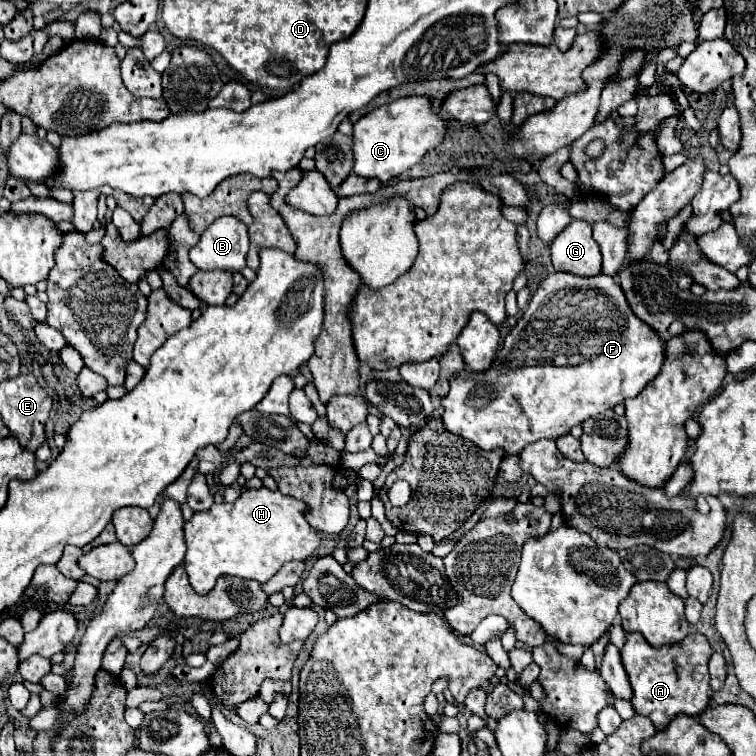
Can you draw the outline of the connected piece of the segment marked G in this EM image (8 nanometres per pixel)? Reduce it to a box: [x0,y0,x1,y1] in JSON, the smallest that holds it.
[550,220,602,276]

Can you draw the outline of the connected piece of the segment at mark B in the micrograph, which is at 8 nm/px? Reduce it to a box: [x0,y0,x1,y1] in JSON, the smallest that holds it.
[190,216,248,272]

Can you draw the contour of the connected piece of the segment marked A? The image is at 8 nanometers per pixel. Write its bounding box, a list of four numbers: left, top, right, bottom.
[620,632,712,730]

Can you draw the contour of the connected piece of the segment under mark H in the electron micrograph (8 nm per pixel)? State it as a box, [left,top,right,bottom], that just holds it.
[184,488,320,596]

